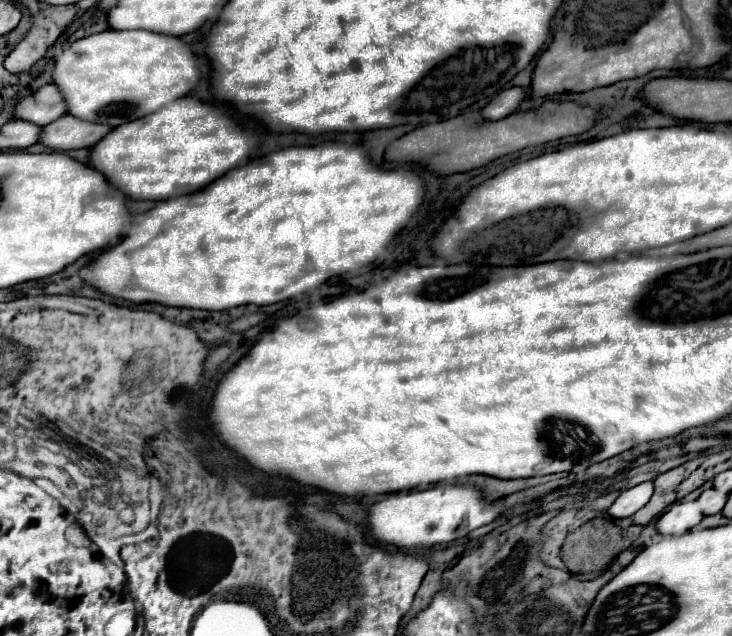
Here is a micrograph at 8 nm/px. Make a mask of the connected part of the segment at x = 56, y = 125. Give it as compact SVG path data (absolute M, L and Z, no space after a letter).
M70 114L62 116L60 120L54 120L52 124L44 126L40 132L40 144L54 148L54 150L76 150L76 148L88 148L100 140L100 136L108 134L108 126L92 124L78 120Z

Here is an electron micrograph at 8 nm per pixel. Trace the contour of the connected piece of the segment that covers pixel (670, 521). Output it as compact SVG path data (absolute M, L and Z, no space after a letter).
M674 502L666 512L656 520L656 532L662 536L684 534L702 520L702 510L698 502Z

